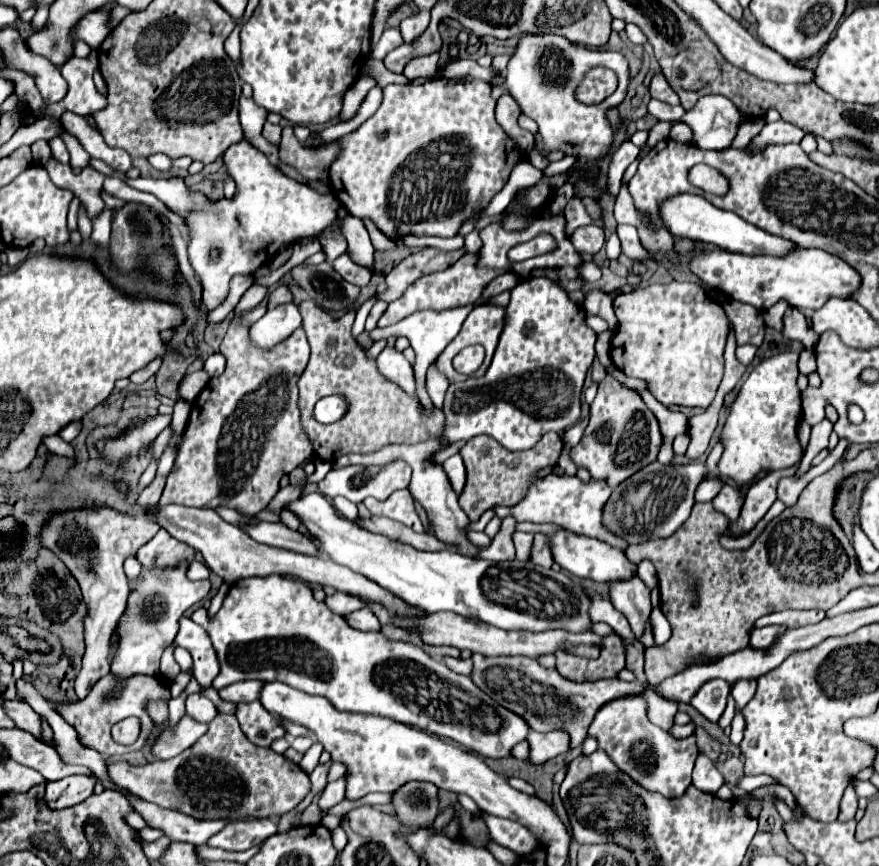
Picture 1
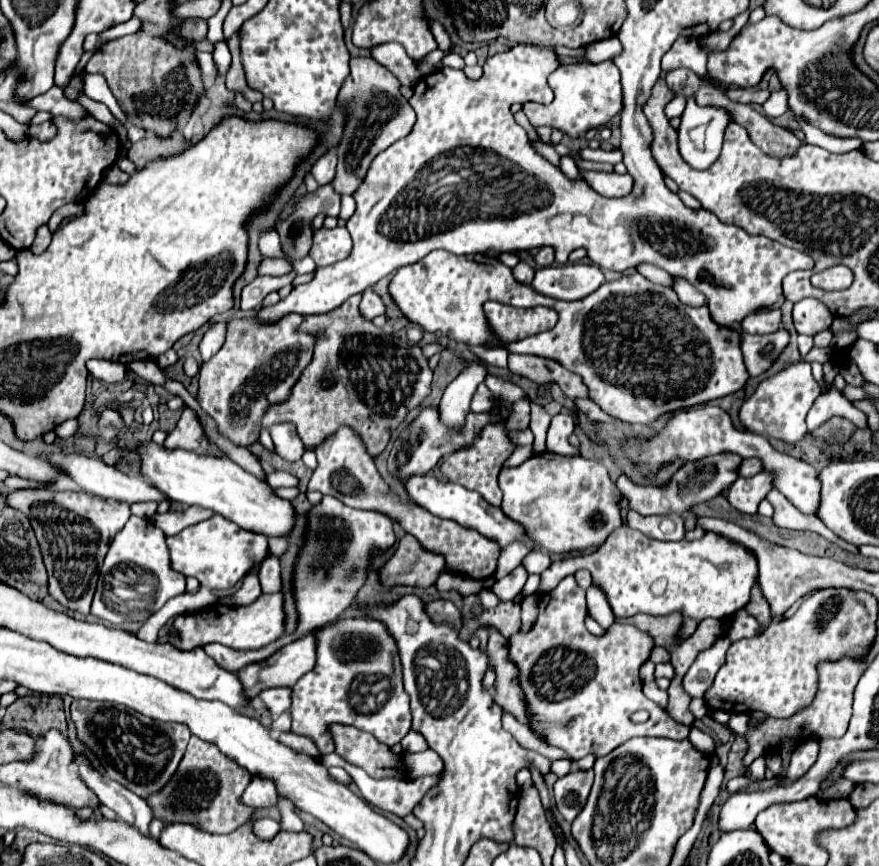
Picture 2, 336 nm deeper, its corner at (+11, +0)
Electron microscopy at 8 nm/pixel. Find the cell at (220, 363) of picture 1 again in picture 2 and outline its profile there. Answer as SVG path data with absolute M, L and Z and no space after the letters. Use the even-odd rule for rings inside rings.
M219 321L215 323L201 339L199 343L199 353L201 353L201 359L203 361L209 361L219 349L221 349L221 343L225 339L225 321Z

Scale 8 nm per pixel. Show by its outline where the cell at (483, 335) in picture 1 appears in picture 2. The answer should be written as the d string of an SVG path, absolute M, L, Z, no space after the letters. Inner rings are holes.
M499 301L483 303L483 311L489 321L489 329L503 343L515 343L519 339L553 329L557 323L557 311L551 307L513 307Z

